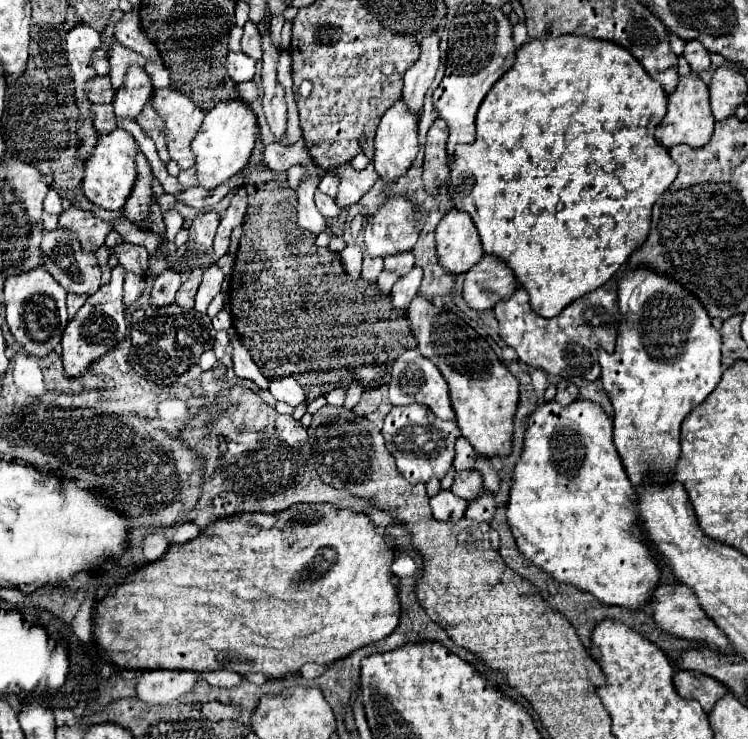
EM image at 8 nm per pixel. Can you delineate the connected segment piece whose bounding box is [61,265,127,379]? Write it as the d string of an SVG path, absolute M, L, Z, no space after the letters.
M121 265L113 267L111 271L111 283L101 287L95 295L87 297L85 305L75 313L75 317L69 321L69 325L63 331L61 347L63 347L63 365L65 373L73 379L81 377L83 371L87 371L99 357L107 355L117 343L121 343L127 337L127 323L125 323L125 307L123 307L123 297L121 297L121 287L123 287L123 277L125 269Z

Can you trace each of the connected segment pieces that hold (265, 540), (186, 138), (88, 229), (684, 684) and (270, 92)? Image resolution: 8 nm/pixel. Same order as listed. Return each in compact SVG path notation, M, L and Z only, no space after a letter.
M297 503L295 507L289 507L287 511L275 513L275 515L231 515L227 519L221 519L219 523L211 525L209 529L201 531L197 539L187 541L185 545L171 545L169 551L157 559L141 567L137 573L133 573L129 579L125 579L115 595L107 595L103 601L97 603L93 611L95 621L95 641L97 645L107 651L113 665L119 669L187 669L187 671L215 671L215 669L227 669L235 671L239 675L251 675L261 673L269 679L281 679L291 673L299 673L305 663L315 663L319 667L335 663L339 657L351 655L355 649L361 649L365 645L377 643L399 623L401 617L401 603L399 593L393 583L391 563L395 559L395 551L391 545L387 545L387 535L379 533L379 529L373 525L371 519L363 513L353 511L339 511L337 507L329 507L327 503L321 505L305 505Z
M173 89L155 91L151 103L165 123L163 133L171 159L179 167L189 169L195 163L189 143L203 123L203 111L195 103L191 103L183 93Z
M71 207L59 215L59 225L65 225L69 231L75 231L83 251L95 253L103 243L107 233L113 229L109 223L97 219L93 213Z
M677 671L675 673L675 689L681 697L695 699L701 703L701 707L711 713L715 703L729 693L729 689L715 681L713 677L707 677L703 673L693 673L693 671Z
M263 33L263 113L267 117L267 123L275 135L277 143L285 143L287 133L287 107L283 97L283 87L277 83L275 77L275 65L277 65L279 49L273 47L269 33Z

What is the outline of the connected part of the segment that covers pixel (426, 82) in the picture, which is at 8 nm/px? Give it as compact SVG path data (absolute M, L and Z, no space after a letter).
M431 35L423 39L421 57L413 67L405 71L405 77L403 77L405 85L403 85L401 99L407 105L407 109L417 117L421 117L423 113L423 97L435 79L437 67L439 67L439 39L437 35Z

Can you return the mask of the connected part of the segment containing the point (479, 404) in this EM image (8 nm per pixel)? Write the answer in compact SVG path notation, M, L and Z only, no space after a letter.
M417 295L407 309L407 321L409 321L409 327L415 335L415 339L417 339L417 351L423 353L423 357L431 359L439 367L439 371L443 373L445 381L449 383L449 397L451 397L451 405L455 409L455 417L457 417L457 425L461 429L461 435L473 445L473 449L479 455L485 455L485 457L507 455L511 449L511 431L513 431L511 421L515 415L517 401L519 401L517 379L497 359L497 355L489 347L489 343L473 327L469 327L463 319L459 319L455 311L435 307L429 299Z

